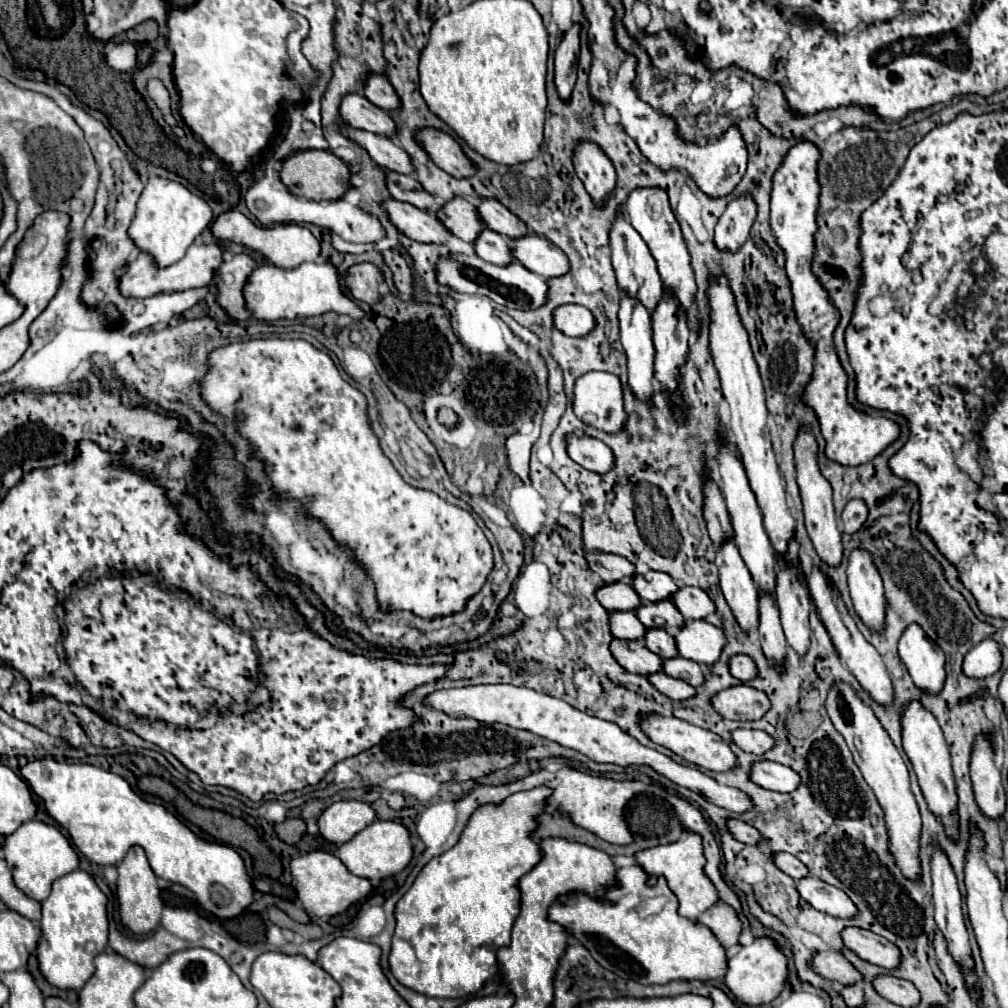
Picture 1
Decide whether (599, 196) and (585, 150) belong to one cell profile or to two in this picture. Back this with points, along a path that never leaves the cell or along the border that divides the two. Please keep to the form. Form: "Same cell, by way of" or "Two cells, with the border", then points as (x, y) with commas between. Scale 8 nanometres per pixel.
Same cell, by way of (599, 187), (586, 165)

